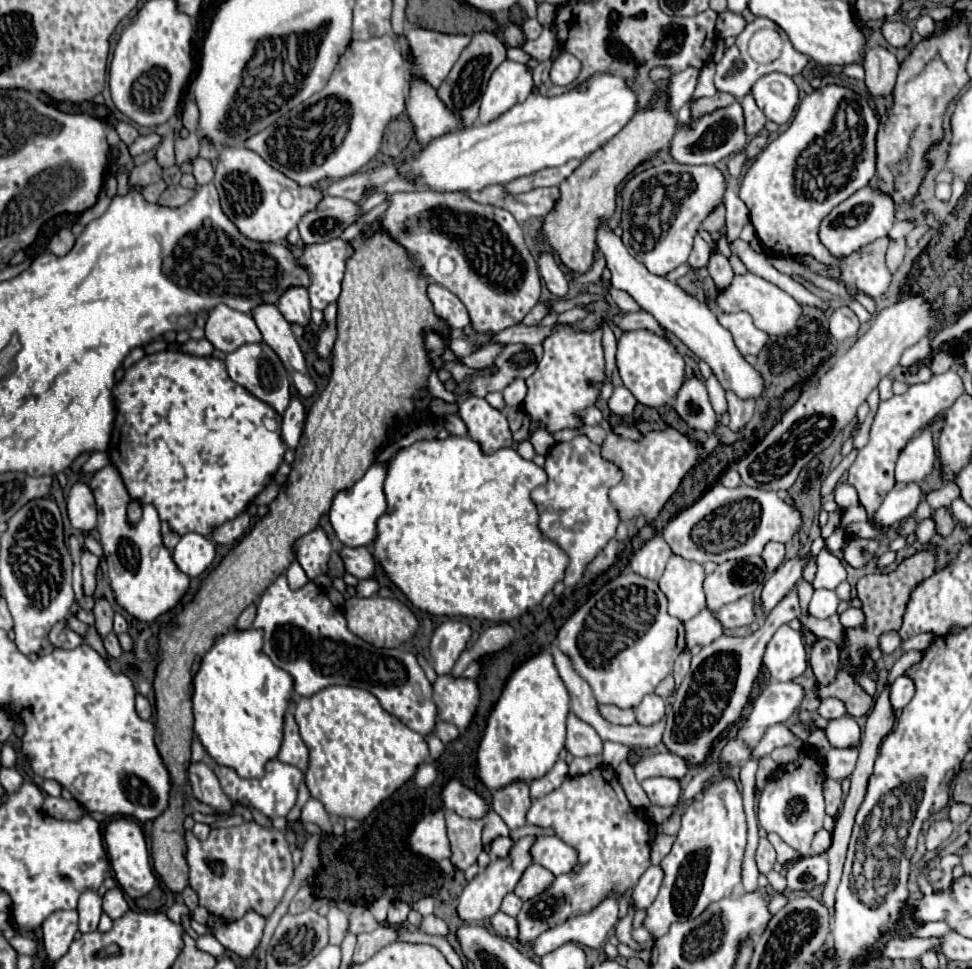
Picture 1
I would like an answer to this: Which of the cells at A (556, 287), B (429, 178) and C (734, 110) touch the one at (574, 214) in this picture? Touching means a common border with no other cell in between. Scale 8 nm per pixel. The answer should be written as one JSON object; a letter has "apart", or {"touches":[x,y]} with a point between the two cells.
{"A":{"touches":[557,259]},"B":{"touches":[610,139]},"C":{"touches":[672,138]}}

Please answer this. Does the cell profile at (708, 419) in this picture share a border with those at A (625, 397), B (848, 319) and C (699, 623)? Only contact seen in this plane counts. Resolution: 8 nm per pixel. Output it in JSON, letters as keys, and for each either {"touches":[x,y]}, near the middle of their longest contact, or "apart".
{"A":"apart","B":"apart","C":"apart"}

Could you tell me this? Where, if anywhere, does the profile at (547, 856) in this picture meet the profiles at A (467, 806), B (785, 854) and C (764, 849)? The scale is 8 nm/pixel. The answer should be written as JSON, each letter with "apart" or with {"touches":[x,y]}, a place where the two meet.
{"A":"apart","B":"apart","C":"apart"}

